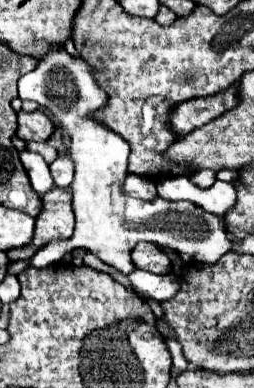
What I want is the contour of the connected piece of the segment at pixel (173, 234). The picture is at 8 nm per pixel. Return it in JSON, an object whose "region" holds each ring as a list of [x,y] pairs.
{"region":[[[65,49],[49,51],[47,59],[39,61],[37,69],[19,79],[19,97],[37,101],[55,117],[57,125],[71,135],[69,157],[73,159],[71,161],[69,157],[57,157],[49,167],[57,187],[71,185],[73,189],[75,231],[71,239],[51,241],[43,249],[39,249],[31,257],[33,267],[49,267],[53,263],[59,263],[61,257],[71,253],[73,249],[87,249],[105,265],[115,267],[123,275],[129,275],[131,271],[135,271],[131,251],[139,241],[167,247],[179,253],[183,261],[197,263],[217,263],[221,255],[231,251],[231,239],[223,227],[221,217],[227,213],[227,209],[231,209],[231,203],[235,203],[235,187],[225,181],[215,181],[215,171],[203,169],[193,173],[193,183],[197,187],[187,177],[167,177],[157,185],[159,196],[154,201],[133,199],[123,193],[123,181],[129,175],[129,143],[115,135],[111,129],[91,119],[91,113],[107,103],[107,95],[99,89],[91,67],[83,59],[73,59]]]}

